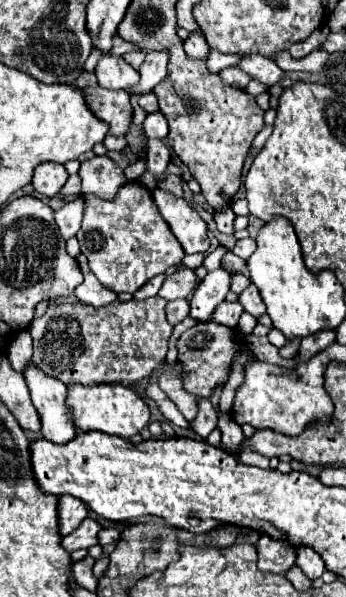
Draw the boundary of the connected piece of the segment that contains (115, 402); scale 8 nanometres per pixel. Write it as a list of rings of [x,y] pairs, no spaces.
[[[68,384],[68,400],[72,408],[74,424],[80,432],[106,432],[120,438],[130,438],[138,434],[150,422],[148,404],[140,394],[122,384]]]

